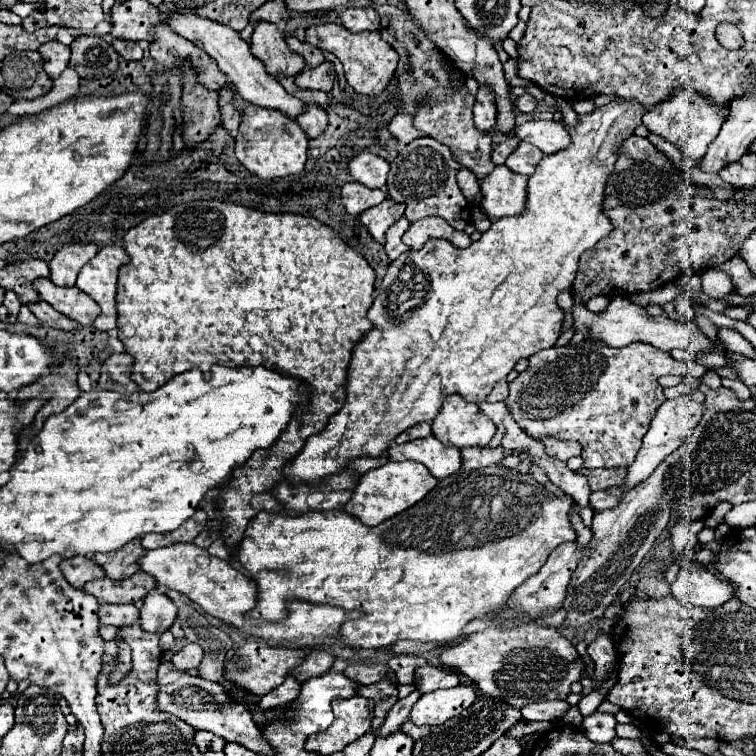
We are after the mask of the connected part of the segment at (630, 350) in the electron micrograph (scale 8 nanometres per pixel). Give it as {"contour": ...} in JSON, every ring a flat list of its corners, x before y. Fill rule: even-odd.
{"contour":[[581,341,579,345,565,345,565,347,551,347,551,349,543,349,535,355,529,357,529,367,519,373,519,377,515,381,509,383,509,395,505,399,505,405,511,413,511,417,517,421,517,425,527,433,531,435,533,439,541,439,541,437,551,437,551,439,561,439,561,441,577,441,581,443,583,447,583,467,589,467,589,469,595,469,595,467,627,467,633,463,637,451,641,449,641,439,643,435,647,433,649,429,649,423,655,415,655,411,659,409,661,403,665,403,665,395,663,395,663,387,657,383,659,377,663,375,685,375,689,373,691,375,691,363,683,363,683,361,677,361,673,359,669,353,665,351,659,351,655,349,653,345,645,345,645,343,633,343,633,345,627,345,623,349,609,349,605,345,597,345,597,341]]}

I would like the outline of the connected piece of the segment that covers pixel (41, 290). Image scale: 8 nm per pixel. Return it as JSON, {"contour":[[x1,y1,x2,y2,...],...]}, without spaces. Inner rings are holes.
{"contour":[[37,279,35,291,43,301,79,325,91,325,99,313,99,305,77,287,57,287,51,279]]}

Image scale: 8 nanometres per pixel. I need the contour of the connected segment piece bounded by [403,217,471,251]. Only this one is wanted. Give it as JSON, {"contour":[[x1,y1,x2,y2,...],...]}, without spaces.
{"contour":[[427,217,419,219,417,223,411,223,411,227,403,235,403,243,411,249,421,249,429,239,447,239,457,247,469,247,471,237,465,231,453,229,445,219,441,217]]}

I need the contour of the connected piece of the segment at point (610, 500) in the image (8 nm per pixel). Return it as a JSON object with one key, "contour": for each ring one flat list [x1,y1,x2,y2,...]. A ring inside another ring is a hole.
{"contour":[[593,491,589,503,595,511,605,511,605,509,613,509,619,503,619,497,611,495,609,491]]}

